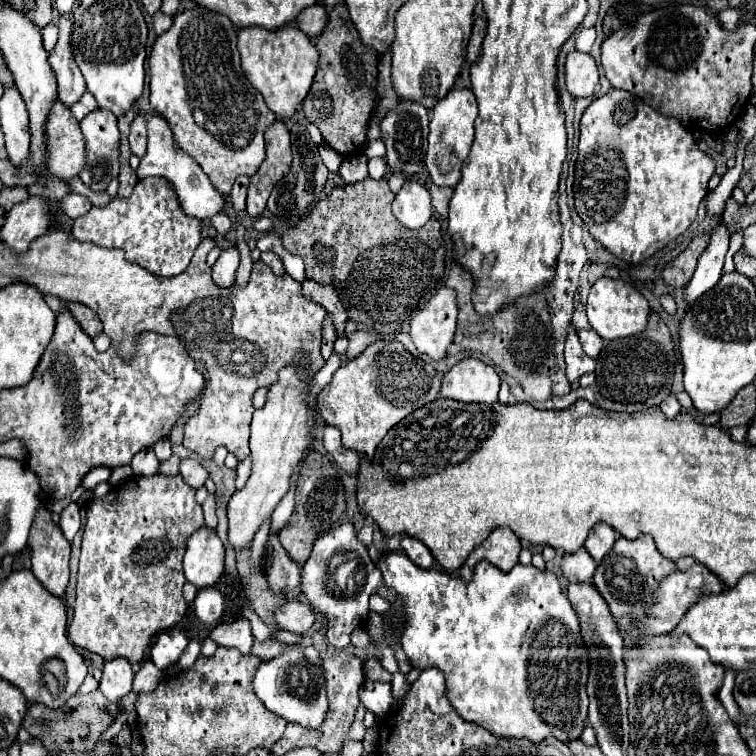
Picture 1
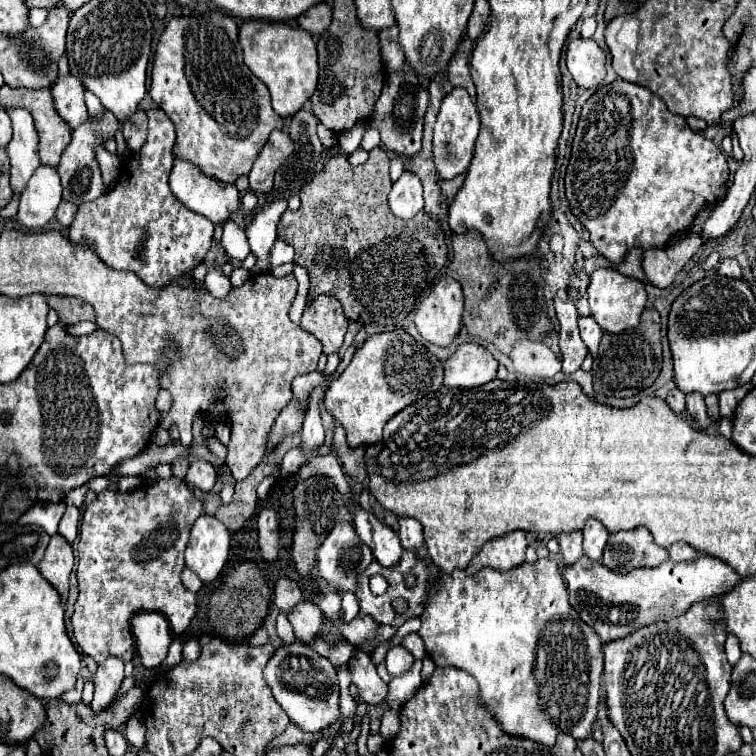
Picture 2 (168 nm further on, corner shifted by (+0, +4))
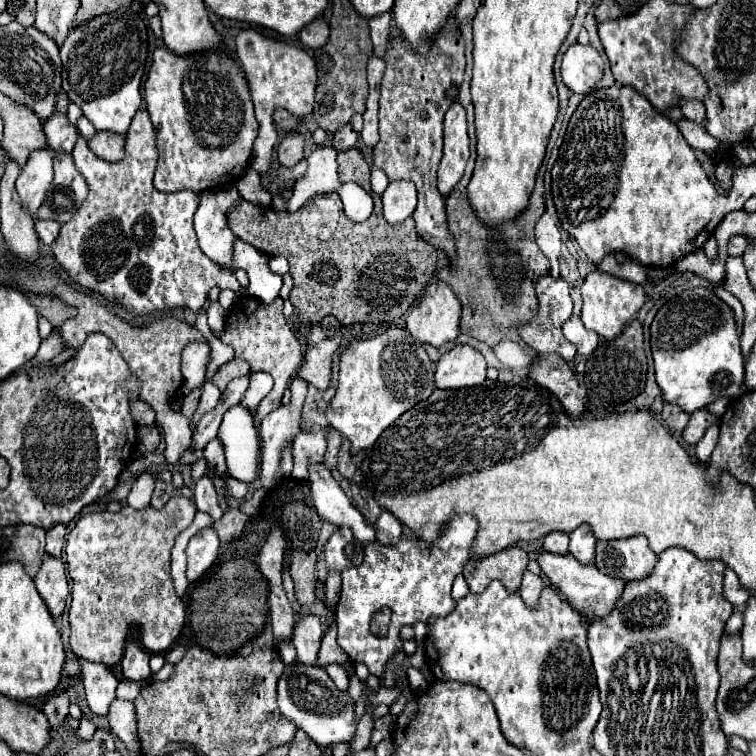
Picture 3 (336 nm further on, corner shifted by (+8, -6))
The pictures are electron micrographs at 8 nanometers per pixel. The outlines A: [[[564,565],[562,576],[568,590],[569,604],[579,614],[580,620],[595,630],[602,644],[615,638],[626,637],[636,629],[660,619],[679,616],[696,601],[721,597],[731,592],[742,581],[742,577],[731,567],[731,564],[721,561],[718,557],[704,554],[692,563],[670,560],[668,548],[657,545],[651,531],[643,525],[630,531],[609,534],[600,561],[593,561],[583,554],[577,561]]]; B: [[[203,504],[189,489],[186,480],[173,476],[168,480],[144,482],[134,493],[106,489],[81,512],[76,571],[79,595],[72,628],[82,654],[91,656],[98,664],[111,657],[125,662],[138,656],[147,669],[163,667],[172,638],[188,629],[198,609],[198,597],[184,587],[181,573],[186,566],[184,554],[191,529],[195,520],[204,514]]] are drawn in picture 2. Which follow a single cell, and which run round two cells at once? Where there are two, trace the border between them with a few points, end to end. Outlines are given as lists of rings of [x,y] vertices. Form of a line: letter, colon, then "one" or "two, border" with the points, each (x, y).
A: two, border (669, 560), (656, 566), (638, 566), (627, 571), (611, 569), (599, 562)
B: two, border (173, 636), (160, 613), (137, 612), (130, 619), (130, 633), (136, 655)

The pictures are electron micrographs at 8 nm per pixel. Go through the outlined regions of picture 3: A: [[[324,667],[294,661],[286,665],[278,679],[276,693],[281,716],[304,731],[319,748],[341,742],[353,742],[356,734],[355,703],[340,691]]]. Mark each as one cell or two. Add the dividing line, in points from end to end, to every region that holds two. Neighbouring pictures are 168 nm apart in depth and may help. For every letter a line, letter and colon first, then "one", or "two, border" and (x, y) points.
A: one

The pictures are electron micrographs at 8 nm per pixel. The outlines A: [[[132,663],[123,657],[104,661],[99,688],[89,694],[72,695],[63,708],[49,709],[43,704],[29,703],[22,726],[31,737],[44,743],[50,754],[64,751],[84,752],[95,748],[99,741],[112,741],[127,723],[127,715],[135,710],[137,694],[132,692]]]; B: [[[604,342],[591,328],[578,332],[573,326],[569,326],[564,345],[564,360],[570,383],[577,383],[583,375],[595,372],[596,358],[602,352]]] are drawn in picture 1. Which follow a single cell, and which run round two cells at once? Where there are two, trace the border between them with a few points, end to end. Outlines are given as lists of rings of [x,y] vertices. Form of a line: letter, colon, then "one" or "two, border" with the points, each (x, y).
A: two, border (98, 689), (111, 701), (122, 698), (131, 692)
B: two, border (577, 331), (576, 335), (583, 351), (595, 359)

